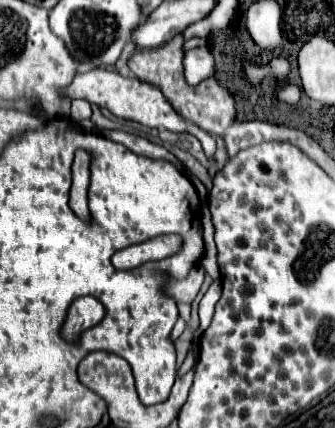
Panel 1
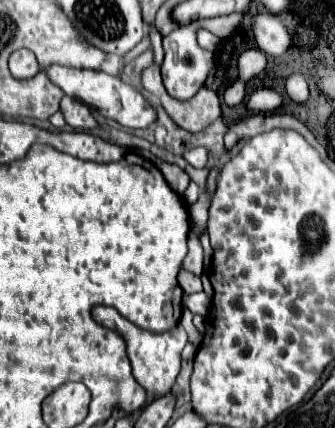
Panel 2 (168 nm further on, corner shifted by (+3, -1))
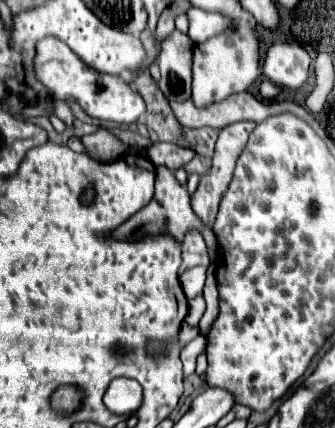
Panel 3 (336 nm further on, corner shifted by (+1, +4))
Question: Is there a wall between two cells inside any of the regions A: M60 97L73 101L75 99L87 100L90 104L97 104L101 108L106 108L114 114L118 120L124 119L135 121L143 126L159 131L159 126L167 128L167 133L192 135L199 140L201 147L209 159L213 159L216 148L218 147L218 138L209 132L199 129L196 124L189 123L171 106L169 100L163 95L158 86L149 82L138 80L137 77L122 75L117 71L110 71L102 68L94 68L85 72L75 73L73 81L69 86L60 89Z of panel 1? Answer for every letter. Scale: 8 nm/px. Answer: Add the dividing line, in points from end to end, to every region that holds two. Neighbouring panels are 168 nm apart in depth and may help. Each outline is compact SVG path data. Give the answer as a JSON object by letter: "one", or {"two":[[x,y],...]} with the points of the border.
{"A":"one"}

